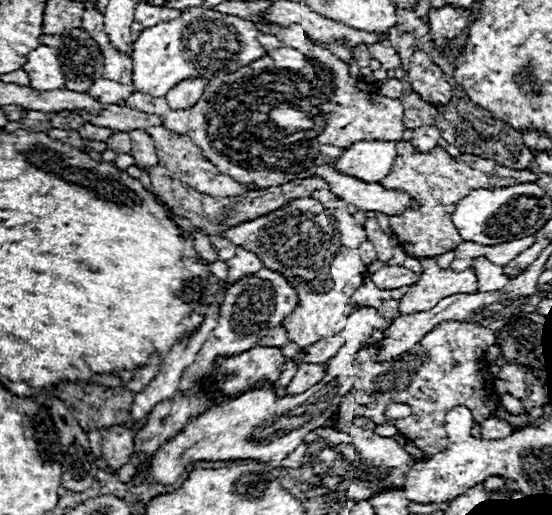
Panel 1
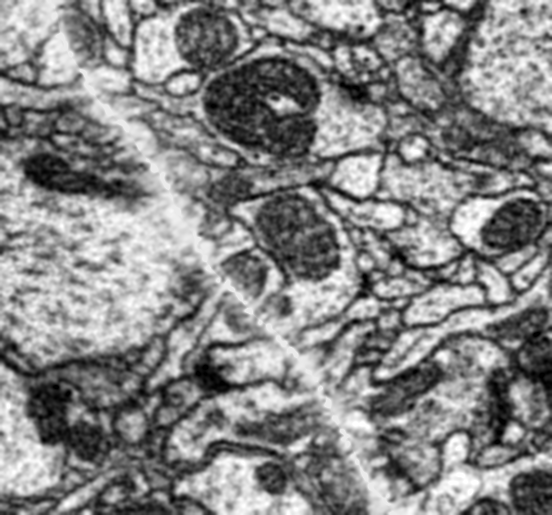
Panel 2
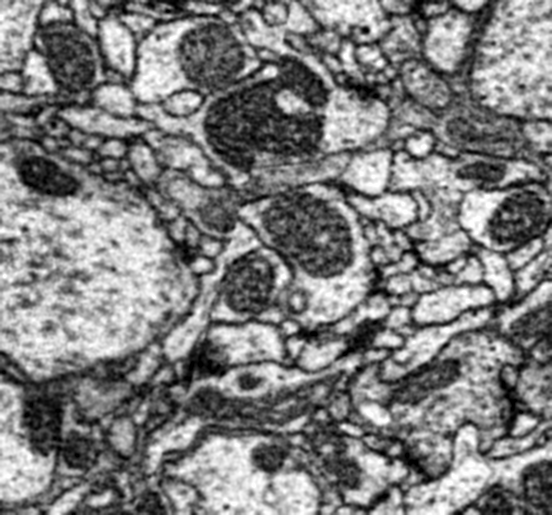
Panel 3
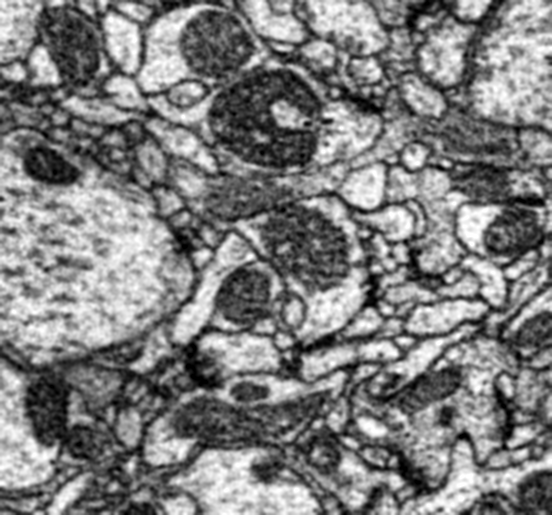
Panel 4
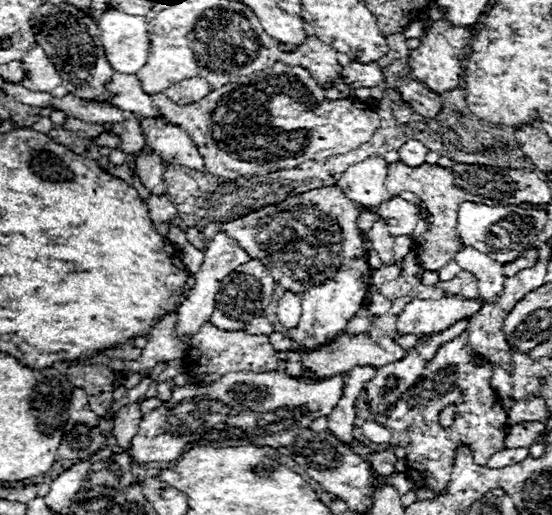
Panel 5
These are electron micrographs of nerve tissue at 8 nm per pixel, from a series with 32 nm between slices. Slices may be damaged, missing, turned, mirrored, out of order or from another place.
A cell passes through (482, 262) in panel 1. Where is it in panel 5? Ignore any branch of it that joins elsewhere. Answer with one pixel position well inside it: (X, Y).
(489, 273)

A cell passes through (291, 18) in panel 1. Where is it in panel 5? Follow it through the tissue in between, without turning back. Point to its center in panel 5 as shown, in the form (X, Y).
(288, 0)

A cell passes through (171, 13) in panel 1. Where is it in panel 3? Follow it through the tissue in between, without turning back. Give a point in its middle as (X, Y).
(138, 23)

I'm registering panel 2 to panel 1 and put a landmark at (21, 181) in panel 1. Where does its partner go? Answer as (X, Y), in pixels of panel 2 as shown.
(21, 192)

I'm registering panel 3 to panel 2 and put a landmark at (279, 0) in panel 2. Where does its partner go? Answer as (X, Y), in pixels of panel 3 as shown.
(280, 20)

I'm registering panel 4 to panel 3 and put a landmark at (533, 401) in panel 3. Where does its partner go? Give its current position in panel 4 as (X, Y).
(529, 412)

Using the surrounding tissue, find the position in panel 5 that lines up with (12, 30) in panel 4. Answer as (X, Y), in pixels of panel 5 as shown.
(6, 28)

